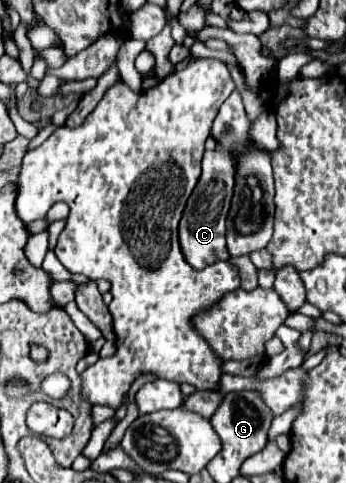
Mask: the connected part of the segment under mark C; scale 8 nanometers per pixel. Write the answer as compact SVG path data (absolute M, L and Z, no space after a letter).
M205 151L203 173L197 181L193 195L187 201L183 219L179 223L179 243L183 255L187 263L193 265L195 269L203 269L215 263L219 255L223 261L231 257L225 243L225 219L231 207L233 187L235 187L235 159L231 159L231 155L223 155L223 151Z

